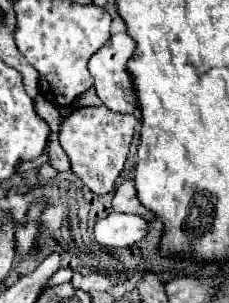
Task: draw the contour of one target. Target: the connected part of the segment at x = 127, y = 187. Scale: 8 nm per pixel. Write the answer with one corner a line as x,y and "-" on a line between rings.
127,179
123,181
117,191
115,191
115,197
113,197
113,211
117,213
135,213
135,215
141,215
145,221
155,221
153,213
149,213
139,201
137,201
137,193
133,189
133,179

